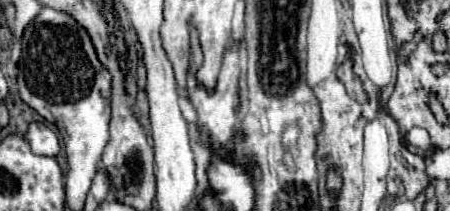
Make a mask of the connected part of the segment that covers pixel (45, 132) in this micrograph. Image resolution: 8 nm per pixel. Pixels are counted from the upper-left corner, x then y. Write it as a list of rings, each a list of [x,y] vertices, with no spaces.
[[[33,122],[25,134],[25,138],[31,144],[31,150],[35,154],[43,154],[43,156],[57,156],[61,146],[59,140],[55,136],[55,132],[51,132],[45,124],[41,122]]]

